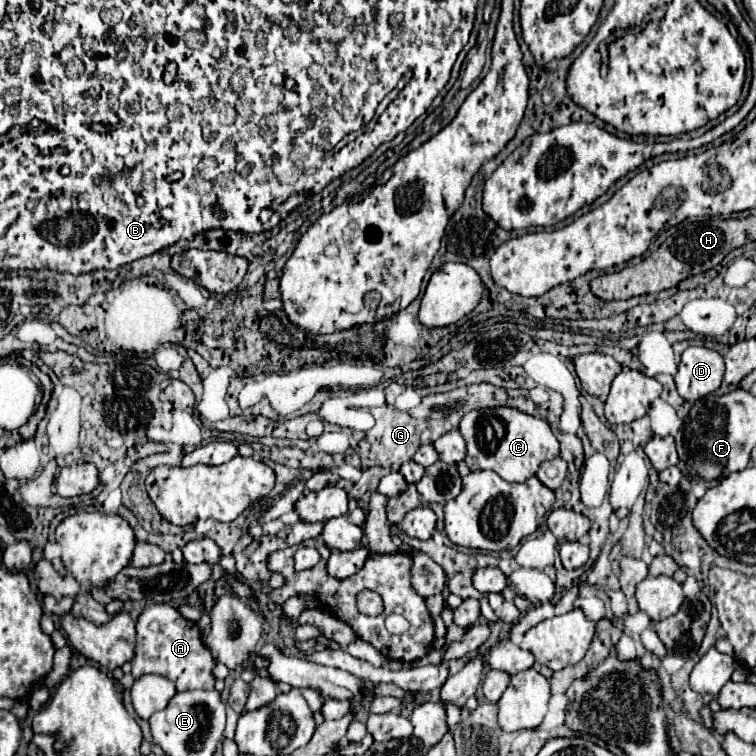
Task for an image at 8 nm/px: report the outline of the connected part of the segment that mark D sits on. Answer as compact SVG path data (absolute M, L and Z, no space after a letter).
M688 346L682 354L678 374L674 376L678 394L684 400L700 400L716 392L724 376L724 358L710 348Z

